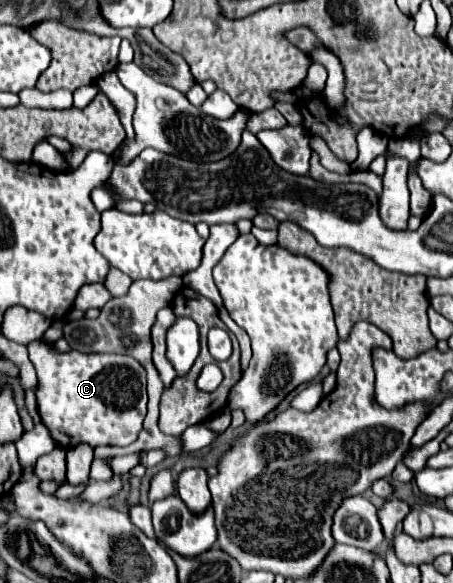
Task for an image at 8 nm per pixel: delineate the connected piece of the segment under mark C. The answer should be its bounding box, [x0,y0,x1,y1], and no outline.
[28,341,146,449]

